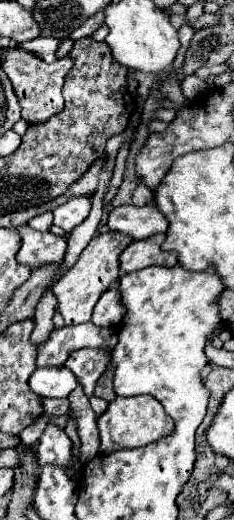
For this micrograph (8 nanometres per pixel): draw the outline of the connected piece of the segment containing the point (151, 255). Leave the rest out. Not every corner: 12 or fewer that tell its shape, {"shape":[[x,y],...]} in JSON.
{"shape":[[165,233],[133,241],[121,253],[121,271],[149,265],[175,267],[177,259],[161,251]]}

